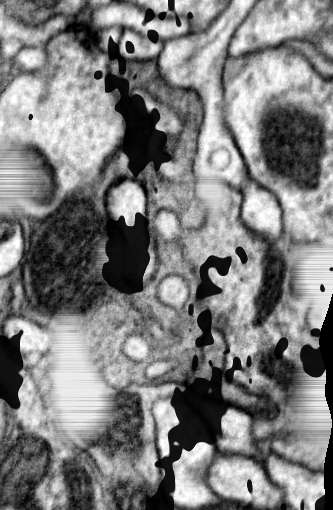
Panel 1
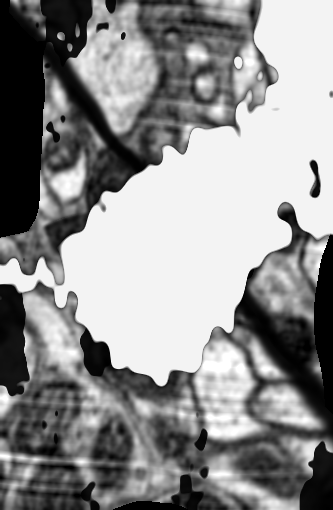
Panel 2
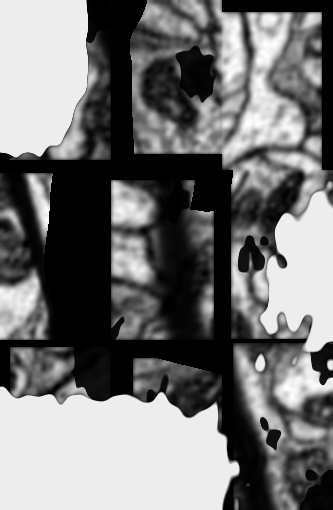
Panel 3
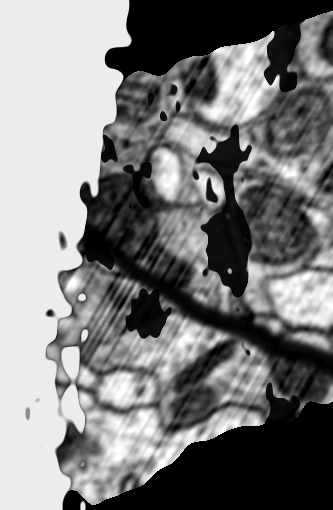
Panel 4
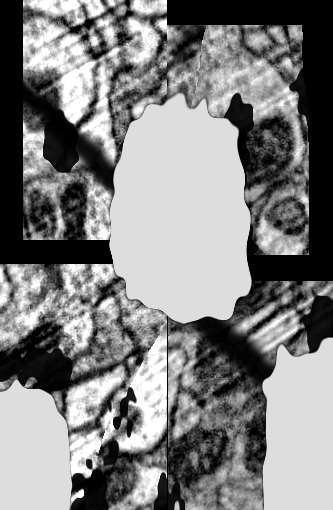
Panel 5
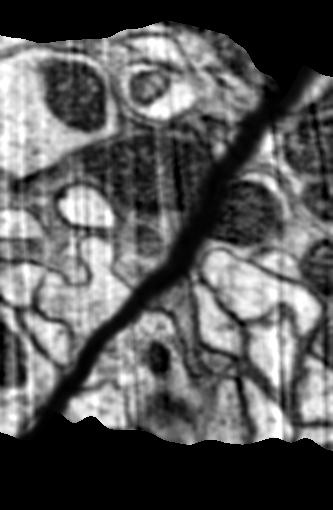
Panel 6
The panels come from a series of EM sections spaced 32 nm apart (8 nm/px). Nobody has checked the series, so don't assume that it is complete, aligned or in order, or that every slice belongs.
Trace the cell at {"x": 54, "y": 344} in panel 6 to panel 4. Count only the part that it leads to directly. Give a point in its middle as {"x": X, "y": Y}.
{"x": 125, "y": 389}

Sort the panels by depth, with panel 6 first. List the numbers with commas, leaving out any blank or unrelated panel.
6, 5, 1, 3, 2, 4

